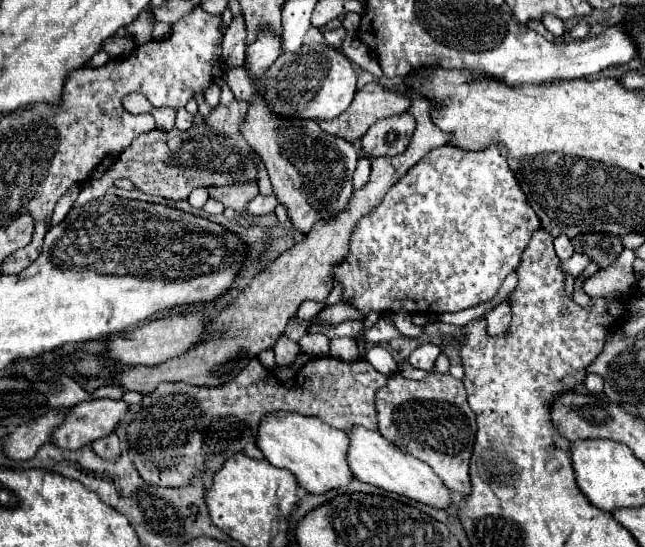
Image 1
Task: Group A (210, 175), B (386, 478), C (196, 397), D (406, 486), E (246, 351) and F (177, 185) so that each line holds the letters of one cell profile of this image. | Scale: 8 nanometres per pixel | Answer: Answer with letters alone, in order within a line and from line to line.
A F
B D
C
E

